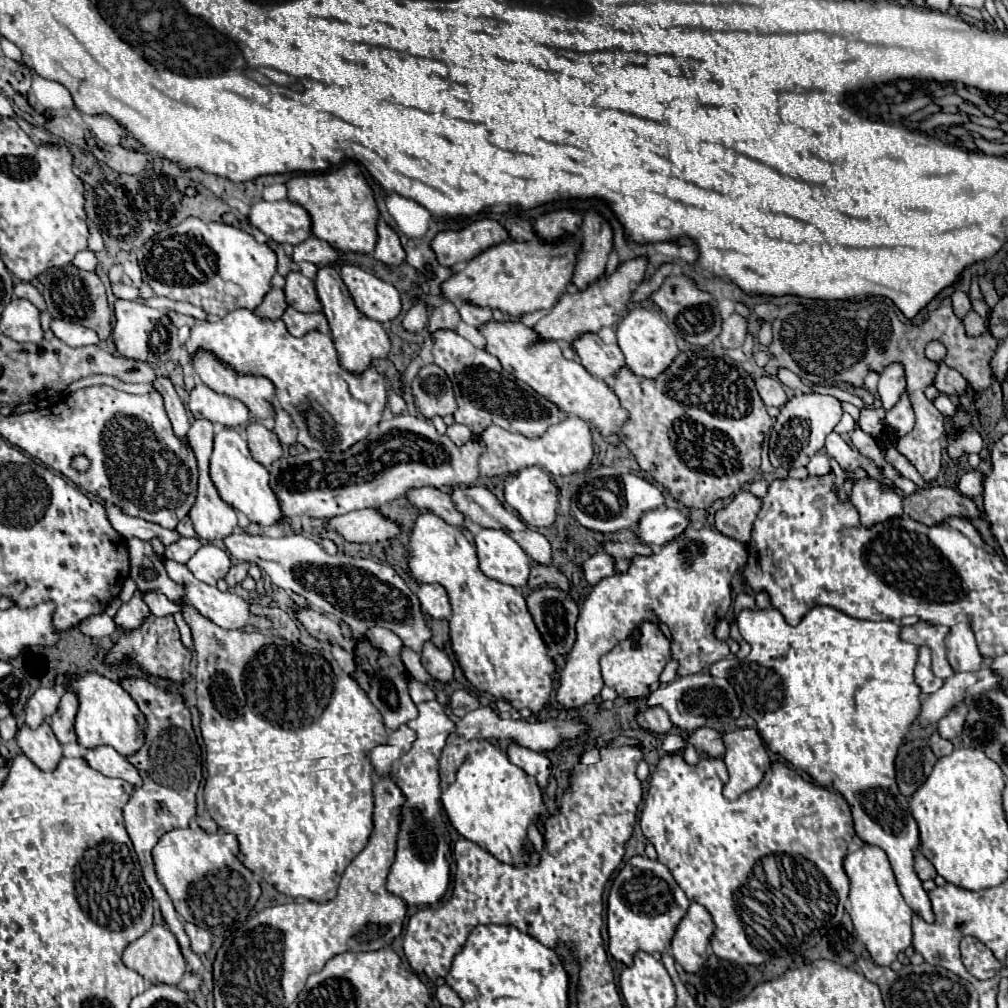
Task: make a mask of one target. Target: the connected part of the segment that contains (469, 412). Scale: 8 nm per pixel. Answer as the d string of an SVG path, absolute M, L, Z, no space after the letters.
M438 329L432 333L432 339L434 363L446 371L454 385L458 401L454 419L456 423L468 425L474 437L480 437L486 427L498 425L506 431L526 435L528 439L538 439L548 431L550 425L566 419L566 413L560 407L554 407L554 403L538 395L530 385L504 375L504 369L496 357L486 353L484 349L476 349L470 341L466 341L452 329Z

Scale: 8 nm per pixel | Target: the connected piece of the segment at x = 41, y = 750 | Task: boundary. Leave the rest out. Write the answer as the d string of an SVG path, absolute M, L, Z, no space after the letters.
M42 723L38 729L30 729L28 725L24 725L18 735L16 741L22 749L22 753L40 769L40 771L54 771L54 767L58 765L58 761L64 757L62 755L62 745L58 743L56 735L52 733L48 723Z

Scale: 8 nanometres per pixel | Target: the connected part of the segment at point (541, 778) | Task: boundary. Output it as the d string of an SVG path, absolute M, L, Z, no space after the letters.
M510 741L508 749L506 749L506 755L508 755L510 763L518 765L520 769L524 769L528 775L534 775L542 789L548 785L552 763L544 753L534 753L534 751Z

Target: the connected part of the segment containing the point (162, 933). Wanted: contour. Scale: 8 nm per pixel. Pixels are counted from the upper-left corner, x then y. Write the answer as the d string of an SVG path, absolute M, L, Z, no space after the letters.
M152 925L146 935L132 941L122 961L152 983L176 985L186 973L186 959L178 947L178 939L174 939L174 933L166 925Z

